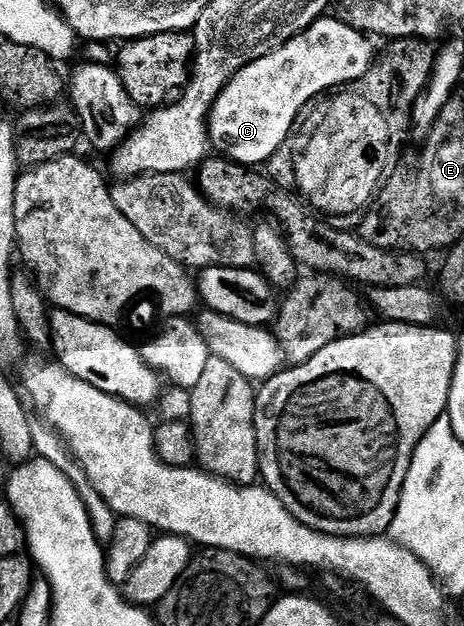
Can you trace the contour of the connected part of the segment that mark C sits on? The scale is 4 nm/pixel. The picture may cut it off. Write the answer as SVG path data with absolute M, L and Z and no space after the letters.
M323 16L312 23L302 34L288 40L283 46L277 46L271 54L248 64L226 85L210 109L208 125L213 149L219 155L242 166L258 168L269 163L277 149L287 145L290 129L299 112L318 94L332 90L335 86L343 86L345 82L356 80L368 72L368 68L376 57L375 43L359 30L338 21L333 16Z

